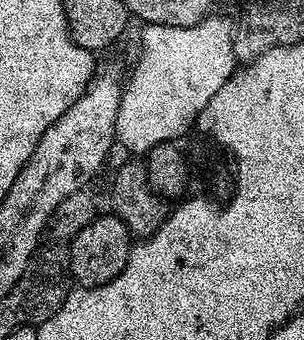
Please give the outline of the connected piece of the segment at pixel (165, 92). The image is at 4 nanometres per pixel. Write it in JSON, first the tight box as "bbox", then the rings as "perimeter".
{"bbox":[116,16,222,156],"perimeter":[[[209,16],[203,21],[193,26],[149,26],[143,27],[144,31],[140,34],[140,59],[136,62],[136,71],[132,74],[132,79],[127,79],[126,85],[123,87],[120,95],[120,107],[118,108],[118,120],[116,121],[116,142],[124,145],[126,149],[133,150],[133,155],[144,156],[148,151],[153,149],[160,143],[175,143],[178,138],[182,137],[188,129],[197,125],[202,108],[206,108],[206,104],[210,100],[210,96],[214,96],[214,92],[218,92],[222,81],[222,73],[220,74],[220,34],[216,31],[215,17]]]}

